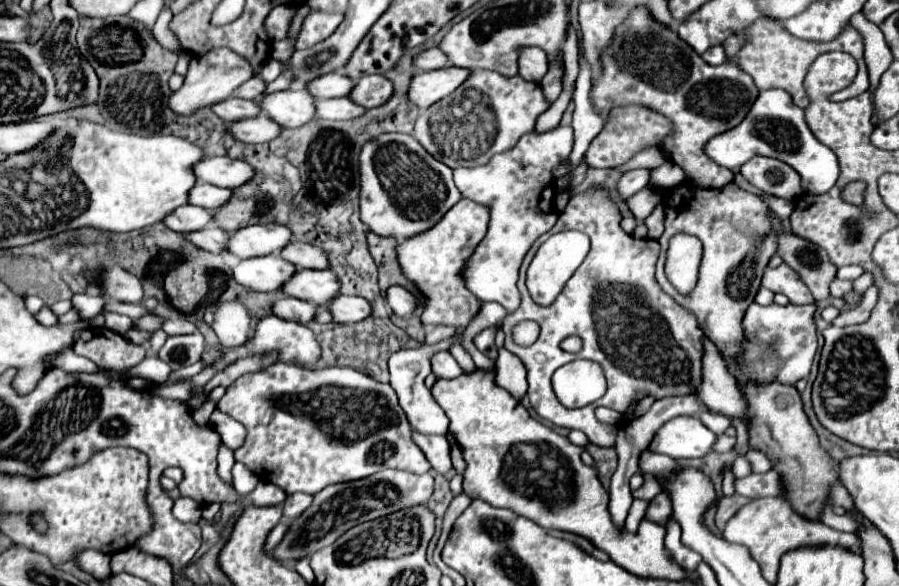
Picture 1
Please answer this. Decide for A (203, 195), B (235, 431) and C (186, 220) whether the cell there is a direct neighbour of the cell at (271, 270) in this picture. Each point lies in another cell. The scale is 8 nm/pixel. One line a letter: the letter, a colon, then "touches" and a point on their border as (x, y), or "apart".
A: apart
B: apart
C: apart

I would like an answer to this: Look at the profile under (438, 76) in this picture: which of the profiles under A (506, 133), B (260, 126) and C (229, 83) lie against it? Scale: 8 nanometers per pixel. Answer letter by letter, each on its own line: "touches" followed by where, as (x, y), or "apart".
A: touches (448, 94)
B: apart
C: apart

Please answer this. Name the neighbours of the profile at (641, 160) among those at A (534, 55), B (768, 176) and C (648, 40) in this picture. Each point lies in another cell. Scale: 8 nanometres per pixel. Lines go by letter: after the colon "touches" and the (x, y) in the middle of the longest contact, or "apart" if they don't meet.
A: apart
B: apart
C: touches (663, 152)

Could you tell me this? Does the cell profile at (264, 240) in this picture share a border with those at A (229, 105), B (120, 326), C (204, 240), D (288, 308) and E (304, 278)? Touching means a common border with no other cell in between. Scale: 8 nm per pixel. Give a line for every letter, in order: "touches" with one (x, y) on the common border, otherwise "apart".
A: apart
B: apart
C: touches (225, 242)
D: apart
E: apart

